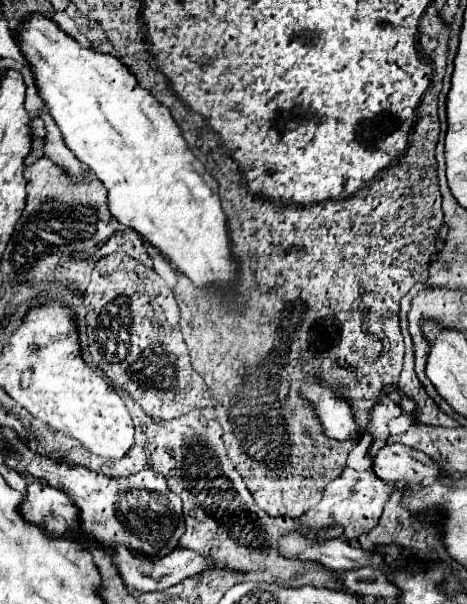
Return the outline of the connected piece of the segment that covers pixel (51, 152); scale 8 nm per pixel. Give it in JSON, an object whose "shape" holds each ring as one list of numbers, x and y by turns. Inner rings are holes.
{"shape":[[42,116,44,124,46,124,46,130,48,130,48,136,46,136,46,146,44,146,44,154,58,166,62,166,68,174,82,174,82,164,78,162,78,158,66,148,64,140,62,140,62,134,56,126,56,122,52,120,52,116]]}

